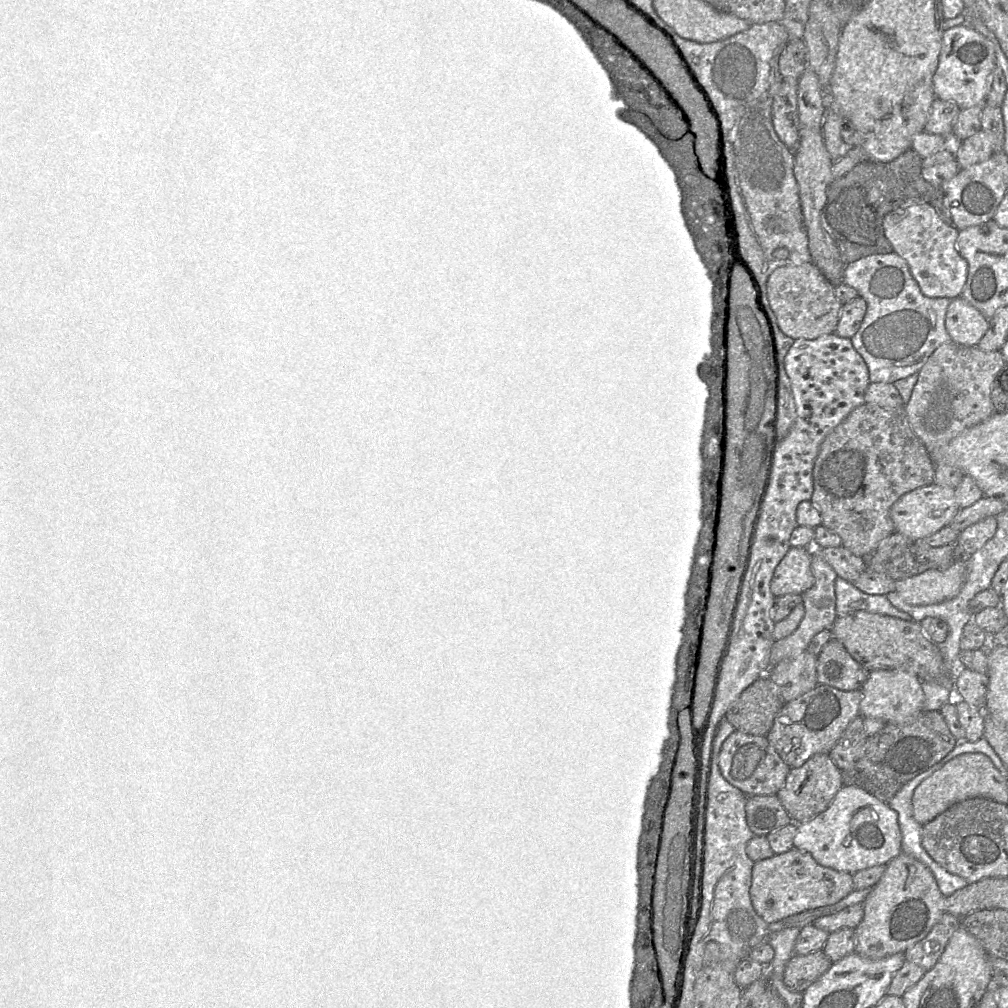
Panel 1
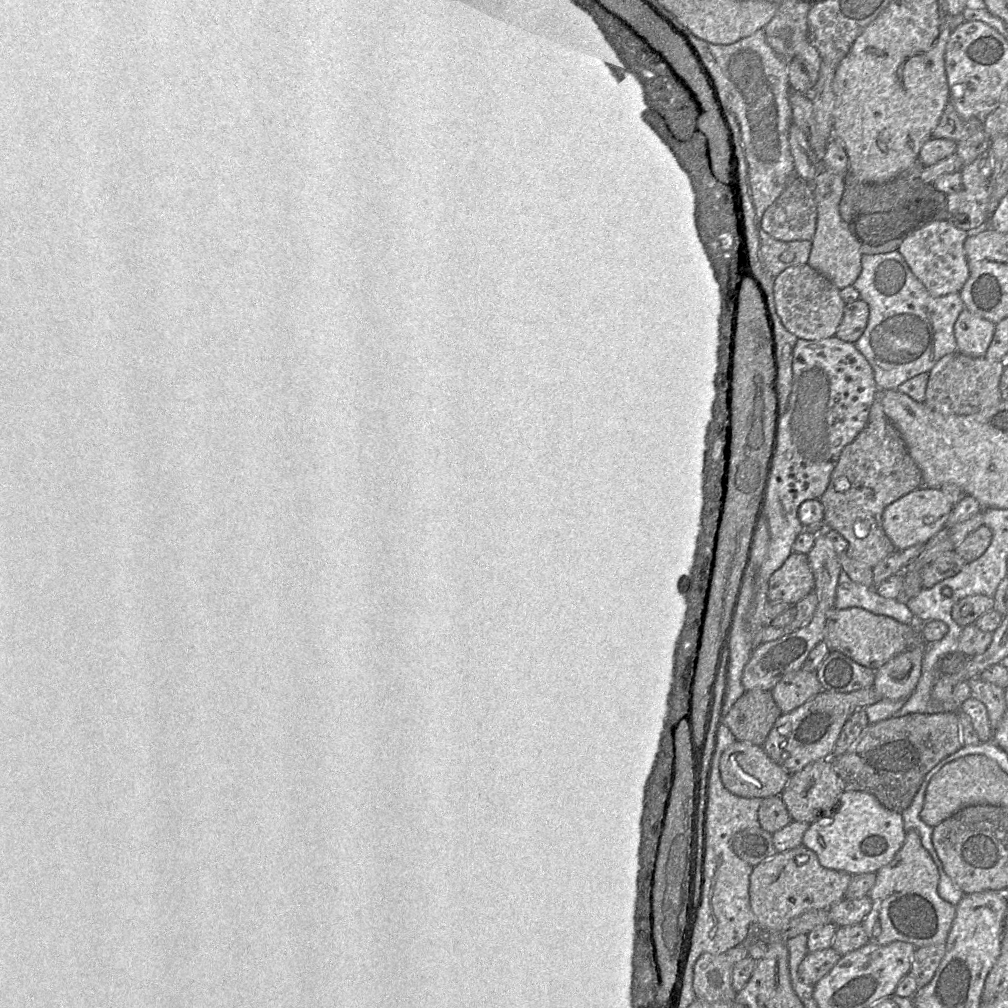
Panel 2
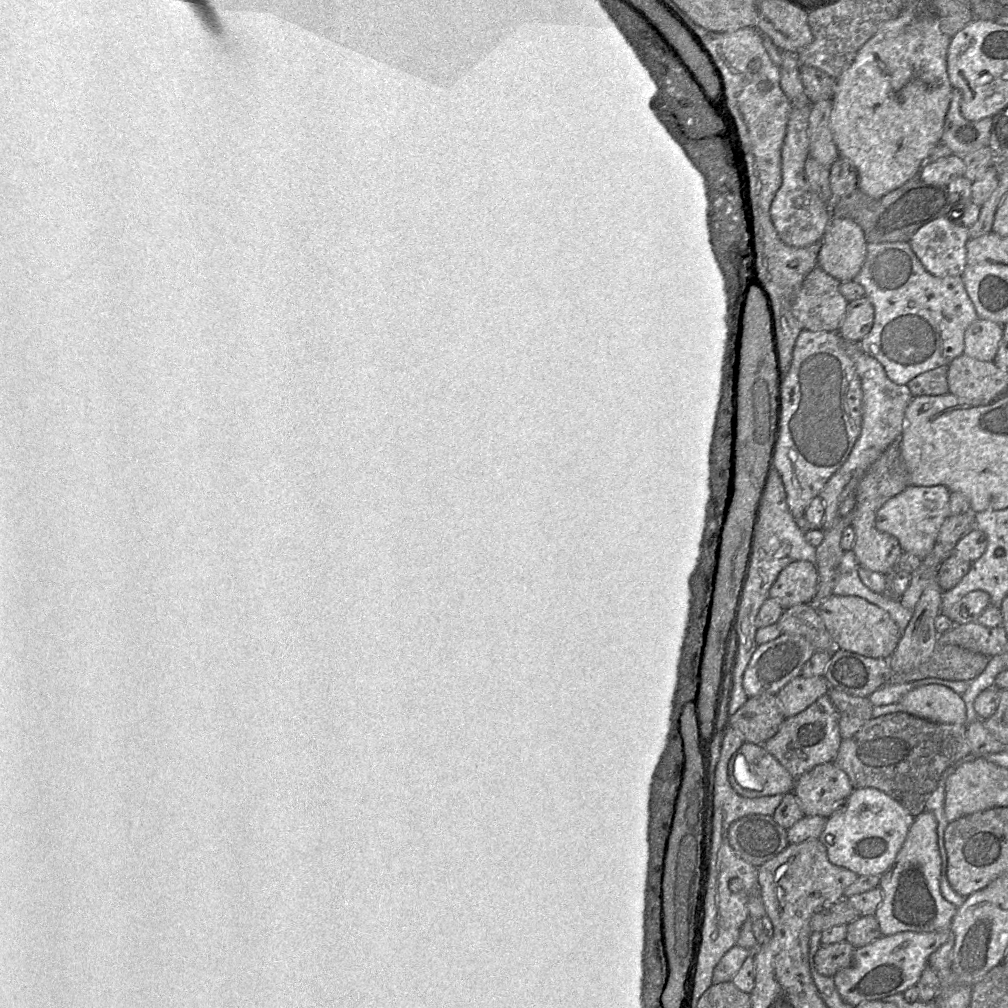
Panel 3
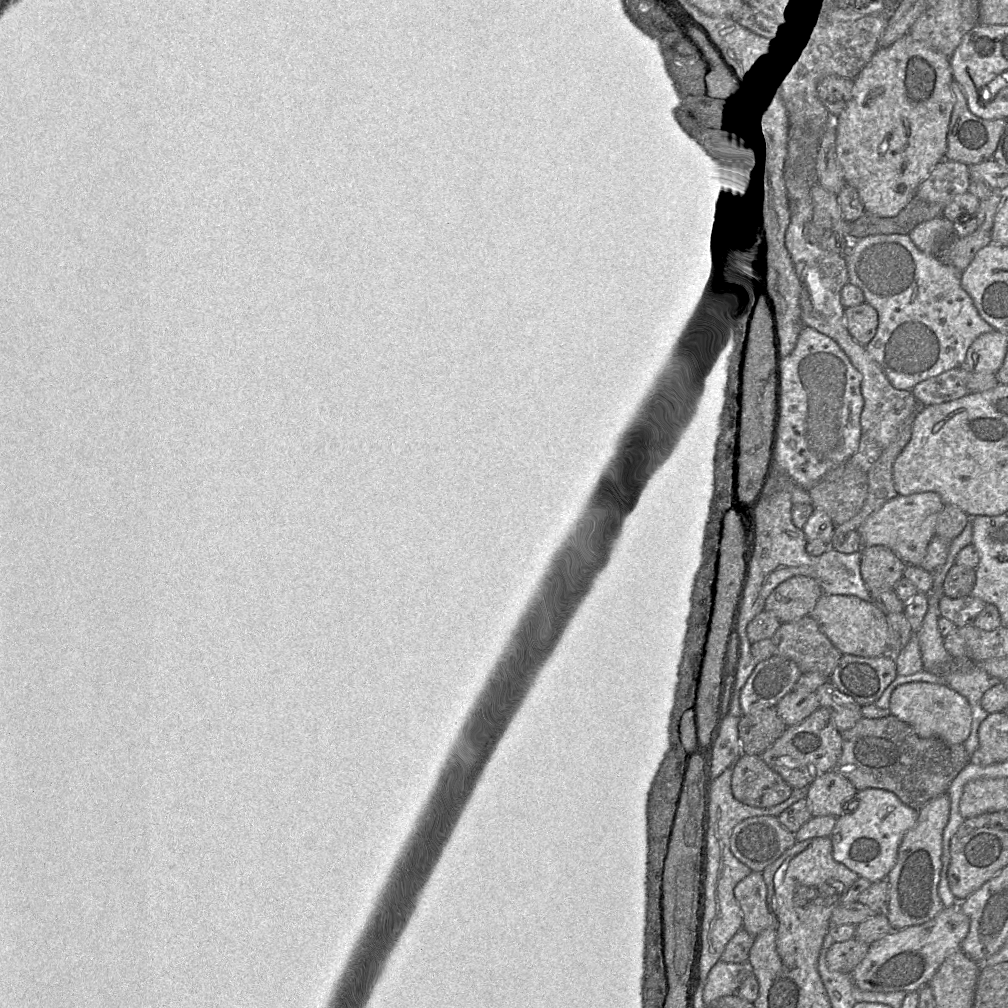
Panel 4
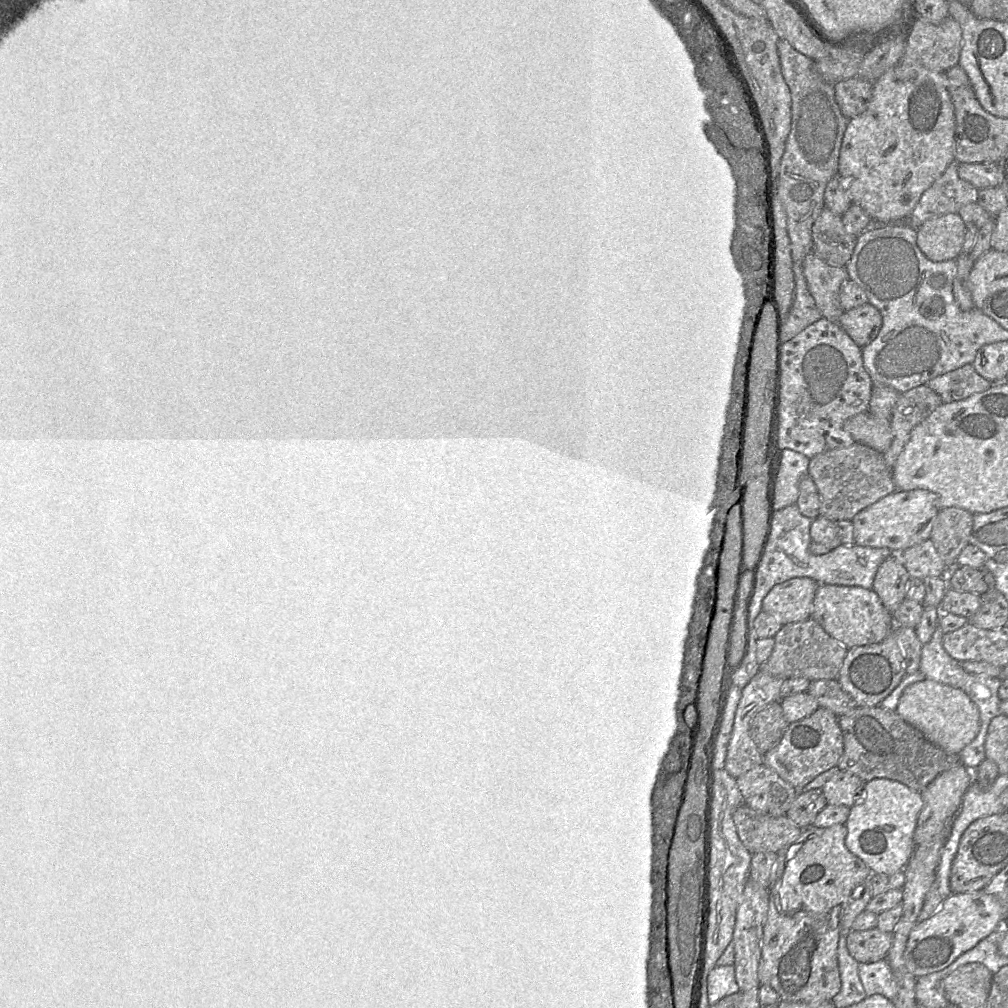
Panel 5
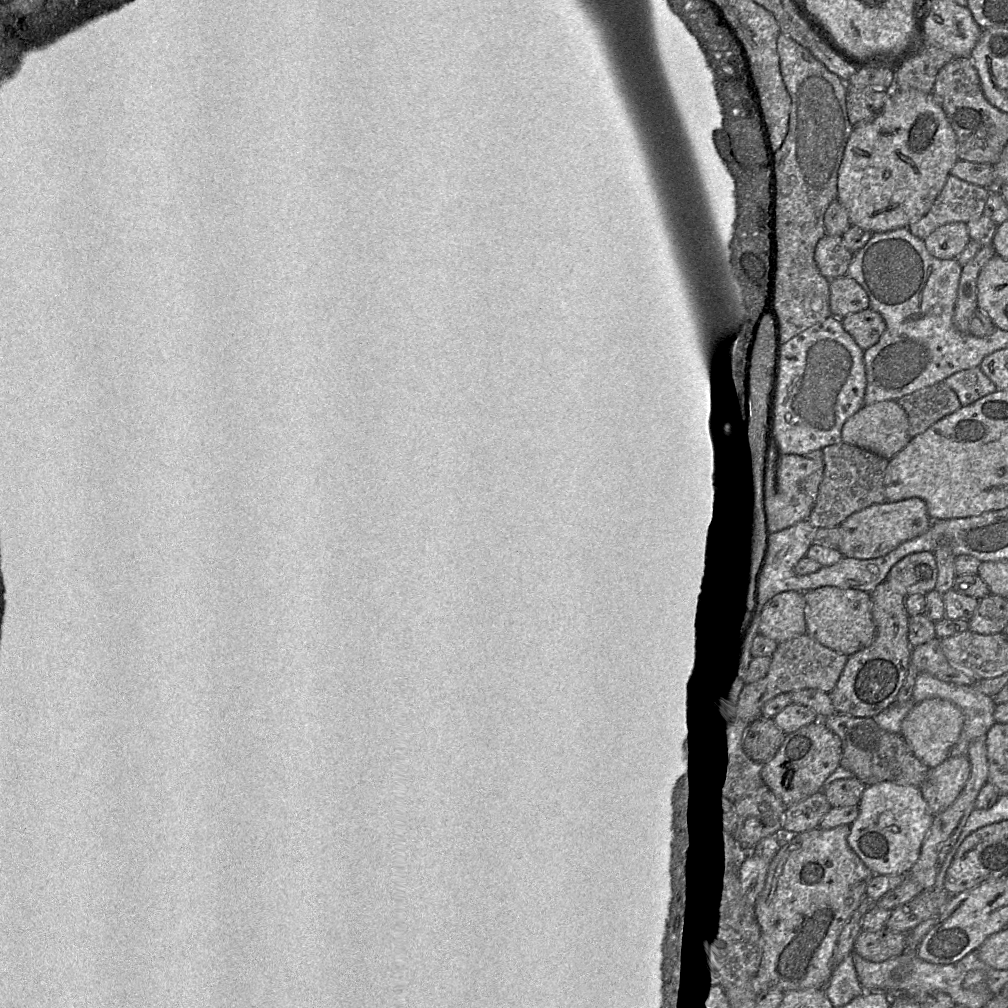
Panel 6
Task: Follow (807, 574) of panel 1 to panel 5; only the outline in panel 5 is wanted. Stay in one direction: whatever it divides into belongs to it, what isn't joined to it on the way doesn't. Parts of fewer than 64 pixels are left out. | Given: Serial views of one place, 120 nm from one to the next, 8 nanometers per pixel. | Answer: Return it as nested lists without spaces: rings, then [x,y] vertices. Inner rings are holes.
[[[806,577],[778,584],[763,599],[762,611],[773,614],[783,625],[812,618],[818,586],[816,581]]]

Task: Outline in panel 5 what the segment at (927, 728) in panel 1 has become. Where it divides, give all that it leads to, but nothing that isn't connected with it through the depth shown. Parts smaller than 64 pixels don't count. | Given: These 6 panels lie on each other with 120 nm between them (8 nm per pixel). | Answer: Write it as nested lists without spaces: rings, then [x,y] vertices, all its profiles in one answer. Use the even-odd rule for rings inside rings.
[[[880,706],[857,707],[839,716],[838,724],[843,734],[843,754],[837,768],[858,776],[864,783],[879,778],[890,779],[914,791],[922,792],[939,774],[962,764],[959,754],[949,753],[928,741],[917,728],[906,722],[896,711],[885,710]]]

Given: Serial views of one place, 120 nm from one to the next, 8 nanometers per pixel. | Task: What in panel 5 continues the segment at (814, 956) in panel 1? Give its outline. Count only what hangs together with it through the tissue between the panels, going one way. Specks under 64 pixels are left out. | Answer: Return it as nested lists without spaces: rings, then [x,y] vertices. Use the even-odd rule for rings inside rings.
[[[878,928],[851,930],[846,936],[847,949],[858,963],[871,963],[886,958],[893,942],[892,933]]]

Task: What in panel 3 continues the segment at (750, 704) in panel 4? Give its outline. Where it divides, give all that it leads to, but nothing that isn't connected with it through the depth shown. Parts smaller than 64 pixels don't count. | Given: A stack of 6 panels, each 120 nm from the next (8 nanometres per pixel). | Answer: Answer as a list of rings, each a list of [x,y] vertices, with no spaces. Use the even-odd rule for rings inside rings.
[[[781,634],[768,643],[758,645],[755,653],[744,672],[743,687],[749,697],[762,693],[771,693],[777,696],[779,690],[795,675],[801,672],[803,664],[816,651],[802,636],[795,634]]]

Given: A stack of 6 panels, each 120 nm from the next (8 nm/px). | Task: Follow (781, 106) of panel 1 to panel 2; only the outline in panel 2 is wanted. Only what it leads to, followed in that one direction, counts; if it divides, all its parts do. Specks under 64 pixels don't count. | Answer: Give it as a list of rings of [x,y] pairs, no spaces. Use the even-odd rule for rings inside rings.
[[[797,124],[790,128],[789,143],[797,176],[813,181],[821,171],[823,159],[812,149],[807,135]]]

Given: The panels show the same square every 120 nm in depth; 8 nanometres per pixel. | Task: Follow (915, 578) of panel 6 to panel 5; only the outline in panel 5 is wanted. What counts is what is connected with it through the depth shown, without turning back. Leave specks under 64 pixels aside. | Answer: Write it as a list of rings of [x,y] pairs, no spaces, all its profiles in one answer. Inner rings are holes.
[[[930,538],[920,544],[904,550],[901,553],[892,554],[900,555],[900,559],[904,567],[908,571],[910,578],[917,578],[923,580],[926,577],[945,576],[946,566]]]

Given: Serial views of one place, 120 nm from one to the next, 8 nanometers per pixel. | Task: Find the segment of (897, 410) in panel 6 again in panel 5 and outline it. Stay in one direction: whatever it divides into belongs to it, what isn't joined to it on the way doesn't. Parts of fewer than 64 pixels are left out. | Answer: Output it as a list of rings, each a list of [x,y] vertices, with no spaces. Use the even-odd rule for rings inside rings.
[[[868,411],[847,420],[845,430],[855,443],[868,446],[882,454],[890,447],[893,439],[890,420],[875,418]]]

